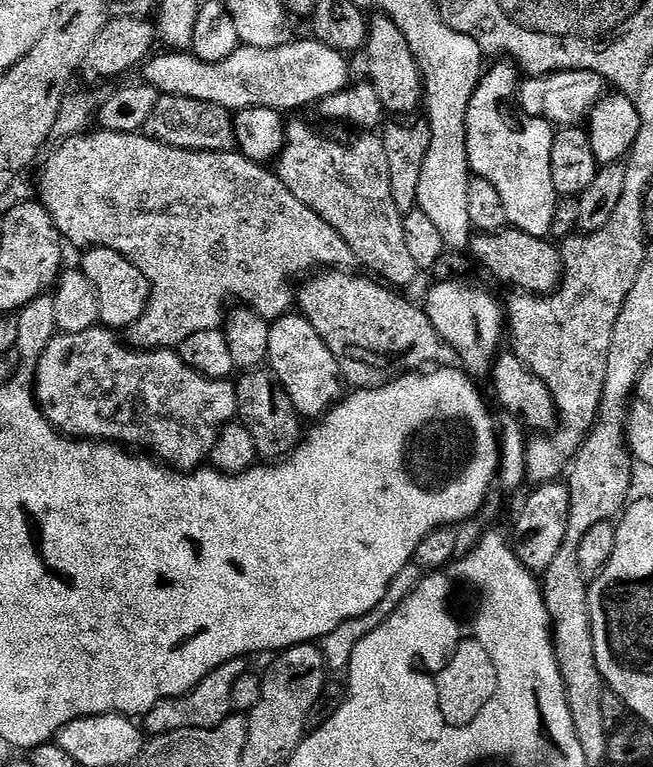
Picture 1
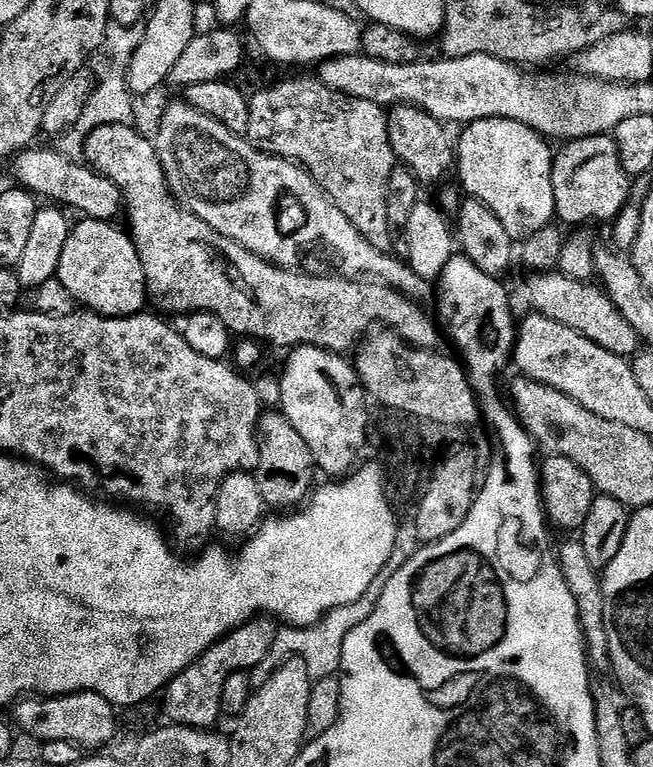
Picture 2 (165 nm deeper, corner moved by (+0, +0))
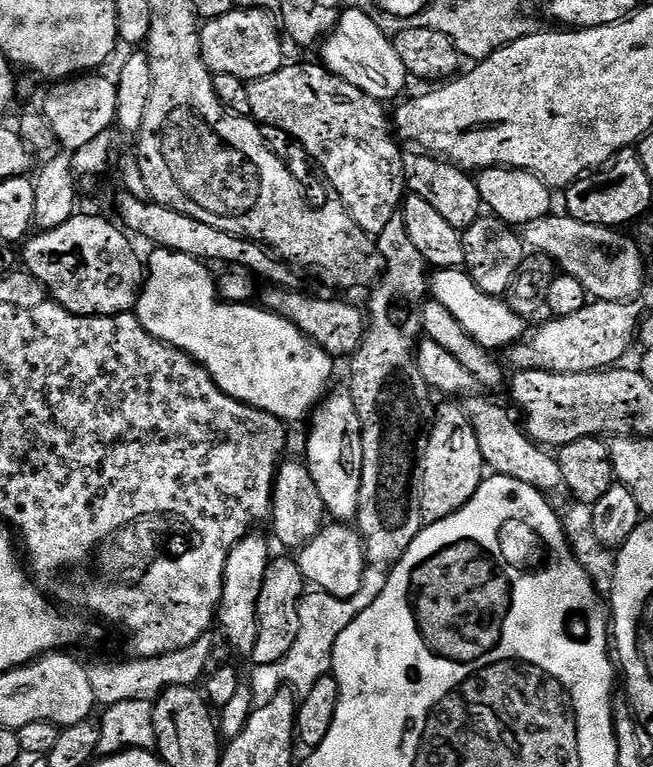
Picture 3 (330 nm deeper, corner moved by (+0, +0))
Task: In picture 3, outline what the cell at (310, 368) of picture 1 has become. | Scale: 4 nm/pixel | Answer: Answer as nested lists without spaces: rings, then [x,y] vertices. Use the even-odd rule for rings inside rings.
[[[347,387],[335,388],[327,393],[322,407],[311,417],[312,429],[308,428],[306,432],[306,463],[310,470],[310,478],[314,478],[314,486],[318,486],[318,494],[322,494],[325,513],[333,521],[352,522],[355,521],[360,505],[362,426],[351,391]]]

